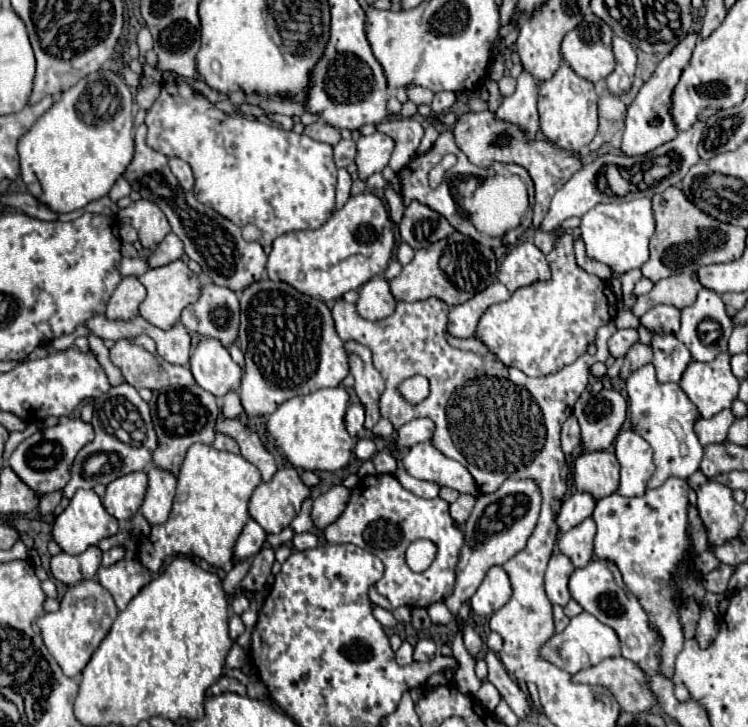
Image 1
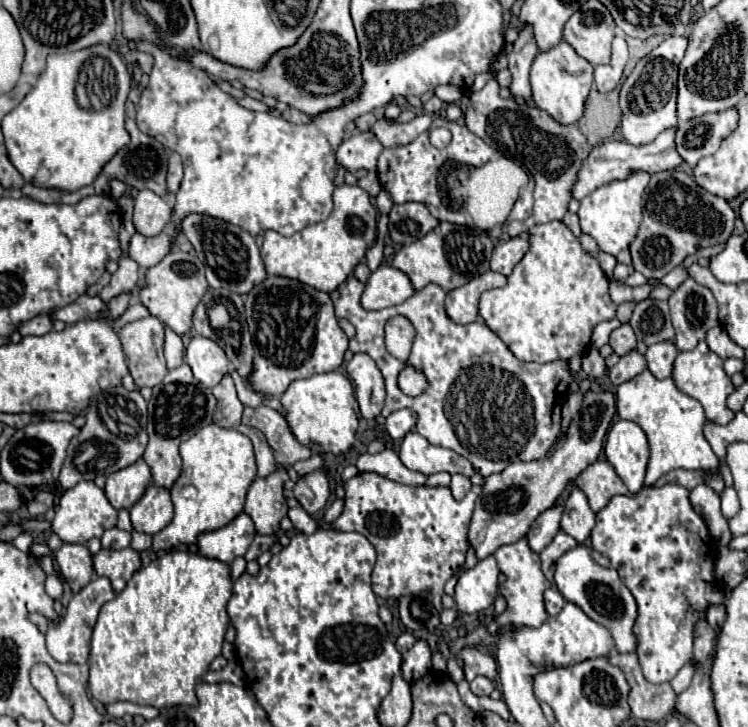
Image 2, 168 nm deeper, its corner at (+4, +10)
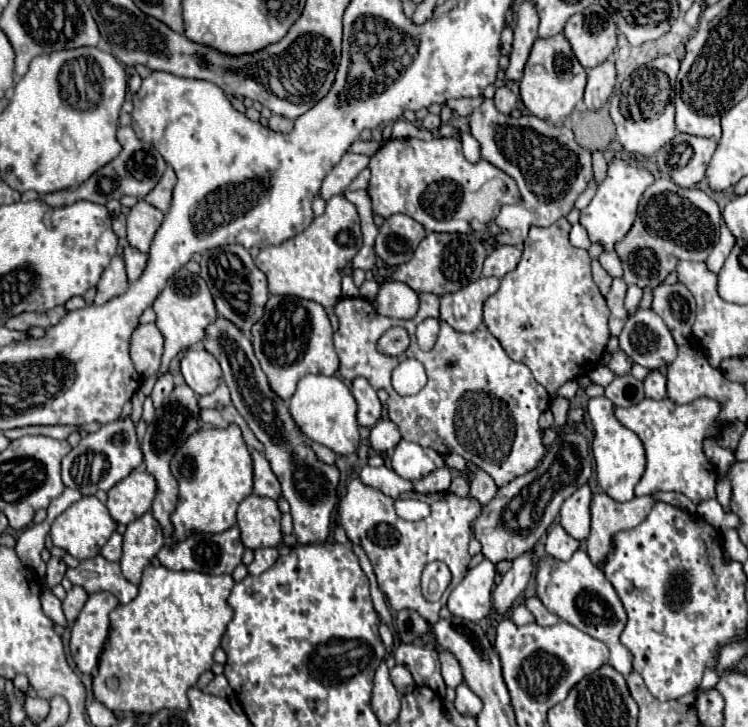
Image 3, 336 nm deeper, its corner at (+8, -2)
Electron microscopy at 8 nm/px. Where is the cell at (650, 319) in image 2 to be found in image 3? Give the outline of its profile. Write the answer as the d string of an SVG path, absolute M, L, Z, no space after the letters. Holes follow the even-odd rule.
M637 310L619 336L621 350L637 364L655 370L671 364L677 346L665 322L653 310Z

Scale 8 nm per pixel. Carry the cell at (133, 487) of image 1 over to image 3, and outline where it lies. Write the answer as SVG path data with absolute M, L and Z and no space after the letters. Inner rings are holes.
M137 468L107 492L107 510L115 522L129 524L151 508L155 492L155 478Z

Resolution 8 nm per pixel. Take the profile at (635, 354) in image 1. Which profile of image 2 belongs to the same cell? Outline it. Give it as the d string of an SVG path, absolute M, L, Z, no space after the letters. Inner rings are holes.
M633 350L633 352L621 356L621 360L609 370L609 380L611 380L611 384L619 386L619 384L629 382L635 376L639 376L645 368L647 368L645 358L637 350Z

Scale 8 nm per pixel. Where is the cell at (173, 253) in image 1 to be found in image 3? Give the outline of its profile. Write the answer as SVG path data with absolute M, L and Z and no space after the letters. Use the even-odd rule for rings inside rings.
M127 246L123 256L125 256L125 266L127 266L127 276L129 276L129 280L133 282L133 280L137 280L137 278L141 276L141 272L145 270L145 264L147 264L149 256L143 254L143 252L137 252L137 248L133 248L133 246Z

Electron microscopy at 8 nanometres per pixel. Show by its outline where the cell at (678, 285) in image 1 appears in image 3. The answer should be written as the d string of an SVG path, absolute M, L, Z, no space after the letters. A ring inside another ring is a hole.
M593 260L593 280L595 280L595 284L599 286L599 290L601 290L601 294L603 296L607 296L609 294L609 288L611 288L611 276L601 268L601 264L597 262L597 260Z

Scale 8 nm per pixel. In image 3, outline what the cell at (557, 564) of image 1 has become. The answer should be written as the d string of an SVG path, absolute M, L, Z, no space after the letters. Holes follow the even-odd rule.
M555 524L549 530L547 542L545 542L545 552L549 556L553 556L555 560L569 560L577 548L579 548L579 542L575 538L571 538L559 524Z

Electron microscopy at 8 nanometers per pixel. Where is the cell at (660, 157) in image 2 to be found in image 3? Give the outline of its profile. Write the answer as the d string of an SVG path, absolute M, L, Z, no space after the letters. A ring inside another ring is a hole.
M593 152L593 176L597 184L601 184L601 180L605 178L607 168L609 168L609 162L605 160L605 156L601 152Z

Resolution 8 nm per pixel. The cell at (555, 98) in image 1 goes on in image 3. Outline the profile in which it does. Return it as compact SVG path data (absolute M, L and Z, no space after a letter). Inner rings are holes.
M557 34L557 36L547 38L547 40L541 40L541 38L535 40L531 56L525 64L523 78L519 82L521 100L533 116L537 116L549 124L561 124L563 126L567 122L569 114L573 112L575 104L579 100L583 100L585 84L587 84L585 70L577 62L577 58L573 56L571 46L563 34Z

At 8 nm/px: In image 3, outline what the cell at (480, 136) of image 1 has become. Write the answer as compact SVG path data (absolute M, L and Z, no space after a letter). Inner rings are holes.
M483 100L471 114L469 132L481 144L481 158L509 174L521 192L521 202L515 206L501 206L495 218L501 228L509 230L497 236L499 244L517 246L527 238L529 228L547 228L567 216L573 210L573 202L585 192L587 182L593 178L591 154L575 142L569 126L551 126L537 116L511 118L499 112L493 100Z

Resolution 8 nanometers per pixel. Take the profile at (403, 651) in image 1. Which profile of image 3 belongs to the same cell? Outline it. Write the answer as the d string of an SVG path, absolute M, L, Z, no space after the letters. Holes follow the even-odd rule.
M412 643L401 644L395 650L395 660L397 664L403 664L409 668L418 687L427 684L429 674L433 670L433 692L437 692L439 696L445 696L445 682L441 676L441 664L435 650L431 652L431 650L425 650L424 646Z

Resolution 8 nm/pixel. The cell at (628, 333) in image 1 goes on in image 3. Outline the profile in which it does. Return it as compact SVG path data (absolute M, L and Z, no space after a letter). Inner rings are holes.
M615 350L615 352L611 352L611 360L609 360L607 366L613 370L613 374L621 376L621 374L629 374L631 372L633 360L629 360L629 356L625 356L625 352Z

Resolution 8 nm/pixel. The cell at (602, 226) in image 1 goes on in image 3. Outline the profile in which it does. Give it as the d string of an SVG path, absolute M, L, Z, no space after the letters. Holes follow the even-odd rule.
M611 160L607 178L599 184L597 194L593 196L591 204L585 210L581 210L579 222L589 232L591 242L601 244L605 252L611 252L615 248L617 240L623 240L625 234L629 232L629 228L633 226L633 220L637 216L639 198L649 184L653 184L653 176L645 168L629 166L623 160Z

